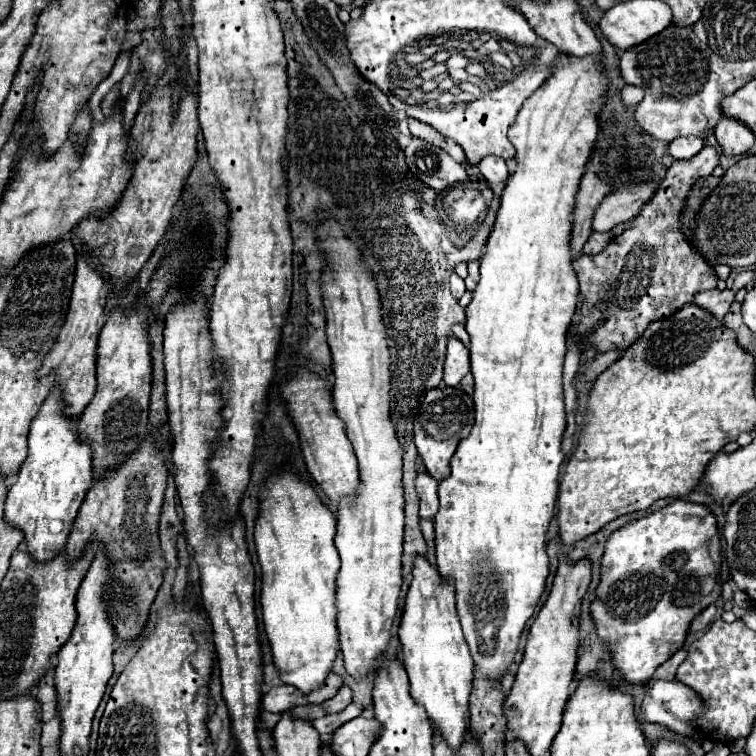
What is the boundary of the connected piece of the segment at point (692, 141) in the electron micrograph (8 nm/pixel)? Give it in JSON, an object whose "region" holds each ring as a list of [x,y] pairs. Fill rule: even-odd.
{"region":[[[678,137],[668,143],[668,153],[674,159],[692,159],[704,149],[704,141],[700,137]]]}

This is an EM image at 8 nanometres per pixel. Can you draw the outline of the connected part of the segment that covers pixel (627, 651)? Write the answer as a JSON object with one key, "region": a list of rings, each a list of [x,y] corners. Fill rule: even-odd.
{"region":[[[676,499],[670,505],[654,511],[634,523],[624,525],[614,531],[606,541],[606,553],[602,557],[602,583],[600,599],[590,605],[598,635],[610,645],[614,655],[614,665],[620,669],[622,679],[630,683],[646,683],[652,679],[656,667],[670,659],[686,641],[686,627],[690,619],[704,611],[710,603],[720,597],[718,589],[718,569],[722,563],[722,553],[718,557],[720,535],[714,513],[700,503]],[[682,573],[682,587],[668,587],[676,583]]]}

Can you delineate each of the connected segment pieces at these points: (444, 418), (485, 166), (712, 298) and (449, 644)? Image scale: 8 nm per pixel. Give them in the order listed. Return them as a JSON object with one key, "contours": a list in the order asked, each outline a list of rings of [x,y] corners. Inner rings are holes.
{"contours":[[[[446,387],[442,391],[430,389],[426,393],[420,413],[414,421],[414,441],[416,441],[416,447],[424,461],[426,471],[434,479],[442,481],[442,479],[450,477],[450,459],[452,459],[460,439],[470,433],[472,425],[474,425],[474,403],[472,403],[472,397],[466,395],[462,389]]],[[[494,155],[482,159],[482,161],[478,163],[478,169],[480,169],[482,177],[484,177],[490,185],[506,183],[506,179],[510,177],[508,167],[506,167],[506,161],[504,161],[504,159],[498,159],[498,157],[494,157]]],[[[736,287],[734,289],[710,289],[710,291],[698,291],[698,295],[694,297],[694,303],[706,311],[710,311],[714,317],[718,317],[720,321],[724,319],[724,315],[728,313],[734,295],[736,295]]],[[[414,559],[412,583],[404,599],[398,637],[404,651],[404,667],[410,677],[412,697],[424,705],[430,721],[440,729],[452,749],[462,745],[468,727],[468,697],[472,691],[474,663],[454,601],[454,579],[442,579],[438,569],[426,559]]]]}

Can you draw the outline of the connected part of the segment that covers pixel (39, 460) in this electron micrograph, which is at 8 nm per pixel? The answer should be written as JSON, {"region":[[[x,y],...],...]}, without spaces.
{"region":[[[54,387],[30,425],[28,457],[16,475],[16,483],[8,491],[4,509],[6,523],[24,533],[26,551],[36,563],[48,563],[64,551],[70,527],[78,515],[86,491],[94,483],[90,445],[80,443],[76,421],[66,417],[62,409],[64,403],[60,391]]]}

